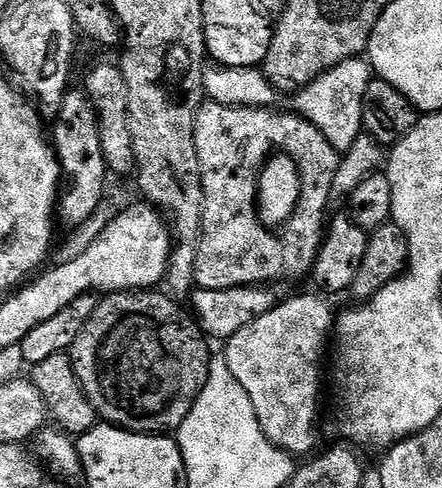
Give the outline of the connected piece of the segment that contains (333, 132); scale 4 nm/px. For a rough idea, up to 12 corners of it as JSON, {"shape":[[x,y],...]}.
{"shape":[[369,60],[345,61],[293,98],[344,151],[363,132]]}

